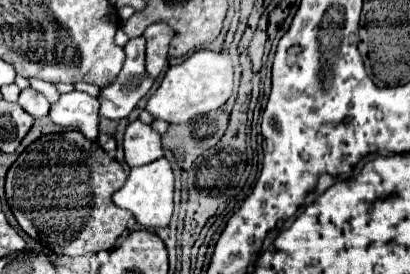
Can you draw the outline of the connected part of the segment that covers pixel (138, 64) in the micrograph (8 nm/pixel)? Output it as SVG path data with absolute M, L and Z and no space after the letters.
M130 38L130 42L124 46L126 62L122 72L118 74L116 82L102 88L100 94L100 114L112 120L128 118L130 112L138 106L138 102L148 94L148 90L154 84L154 78L148 76L144 66L144 50L146 40Z

